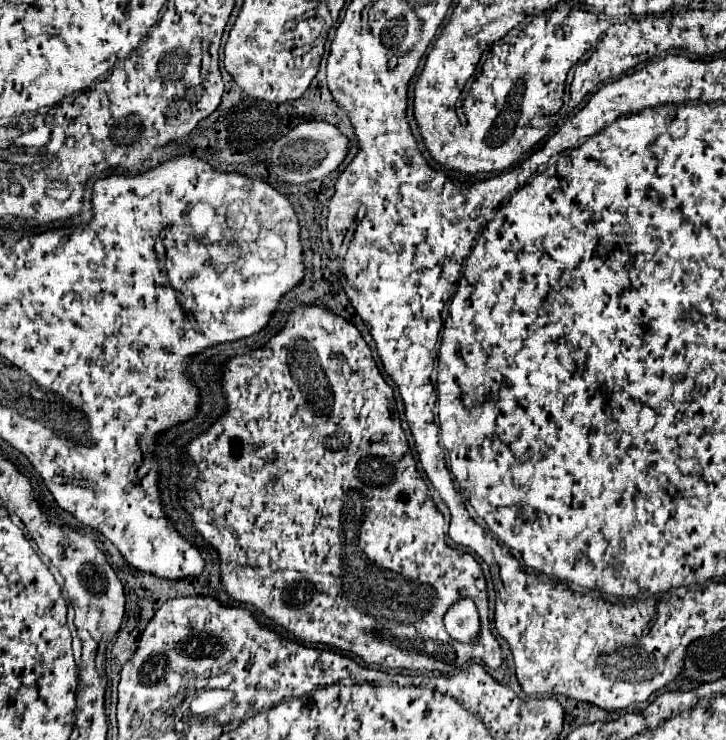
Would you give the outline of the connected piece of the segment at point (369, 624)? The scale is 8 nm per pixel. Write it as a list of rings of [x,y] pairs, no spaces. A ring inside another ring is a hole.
[[[300,304],[290,312],[286,326],[276,336],[272,336],[268,344],[252,350],[252,356],[242,354],[242,356],[230,358],[220,370],[218,384],[222,386],[222,392],[226,396],[226,410],[210,426],[210,432],[207,429],[190,442],[188,453],[194,460],[193,464],[202,474],[197,483],[200,481],[202,484],[206,483],[206,488],[202,488],[202,492],[198,490],[198,496],[194,496],[196,500],[192,500],[190,514],[194,518],[196,530],[218,552],[220,582],[222,582],[224,592],[232,600],[238,600],[242,604],[256,608],[260,614],[284,626],[296,638],[304,642],[312,642],[312,644],[328,644],[340,650],[350,650],[362,656],[366,664],[376,664],[382,668],[438,670],[442,674],[456,674],[474,660],[482,662],[488,668],[500,668],[502,654],[500,654],[500,644],[492,636],[490,624],[488,624],[488,594],[486,594],[486,580],[480,570],[480,564],[468,552],[456,550],[446,544],[446,538],[442,532],[444,516],[438,512],[436,504],[428,496],[428,488],[424,480],[420,478],[416,470],[416,462],[410,454],[406,434],[400,426],[400,418],[398,414],[394,414],[394,406],[396,406],[394,390],[382,378],[376,366],[376,360],[372,358],[370,346],[364,342],[360,330],[348,318],[332,312],[326,306]],[[208,470],[212,470],[212,476],[207,482]],[[460,598],[472,598],[476,602],[478,612],[480,612],[480,622],[482,622],[482,638],[492,638],[492,646],[486,646],[484,642],[462,646],[460,642],[452,640],[446,634],[442,616],[446,614],[446,608],[450,608],[450,604],[454,604]]]

